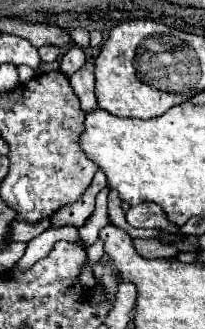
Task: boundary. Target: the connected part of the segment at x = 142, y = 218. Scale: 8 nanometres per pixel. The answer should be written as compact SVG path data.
M142 202L138 206L132 206L126 212L126 220L134 228L158 228L164 232L180 230L180 226L170 226L170 222L166 222L166 214L162 214L162 208L152 202Z

